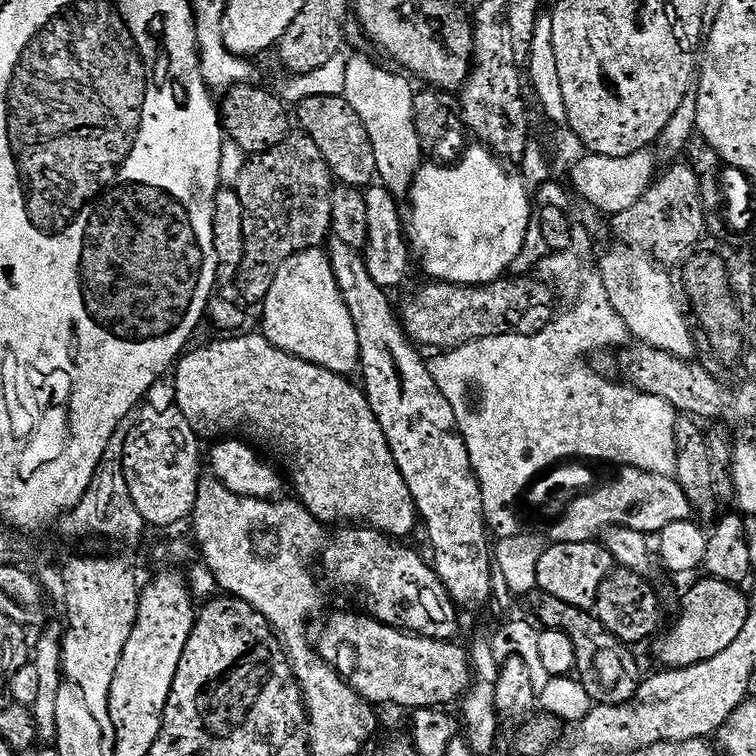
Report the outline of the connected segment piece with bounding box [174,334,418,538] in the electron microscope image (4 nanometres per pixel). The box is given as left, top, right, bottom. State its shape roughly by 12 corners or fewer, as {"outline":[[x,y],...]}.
{"outline":[[236,334],[174,406],[239,438],[321,525],[411,537],[406,478],[349,377]]}

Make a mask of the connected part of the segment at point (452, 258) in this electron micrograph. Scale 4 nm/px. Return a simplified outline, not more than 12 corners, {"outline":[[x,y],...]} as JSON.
{"outline":[[473,144],[423,165],[408,238],[431,279],[501,279],[534,217],[519,173]]}

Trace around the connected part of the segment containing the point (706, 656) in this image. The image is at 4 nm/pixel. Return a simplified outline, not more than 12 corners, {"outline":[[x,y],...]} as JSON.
{"outline":[[703,579],[660,644],[665,669],[722,654],[746,626],[749,597]]}

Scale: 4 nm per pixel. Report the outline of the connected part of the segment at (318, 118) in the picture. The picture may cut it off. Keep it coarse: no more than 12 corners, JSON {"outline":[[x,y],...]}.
{"outline":[[344,96],[303,98],[294,108],[333,177],[367,189],[374,146]]}

